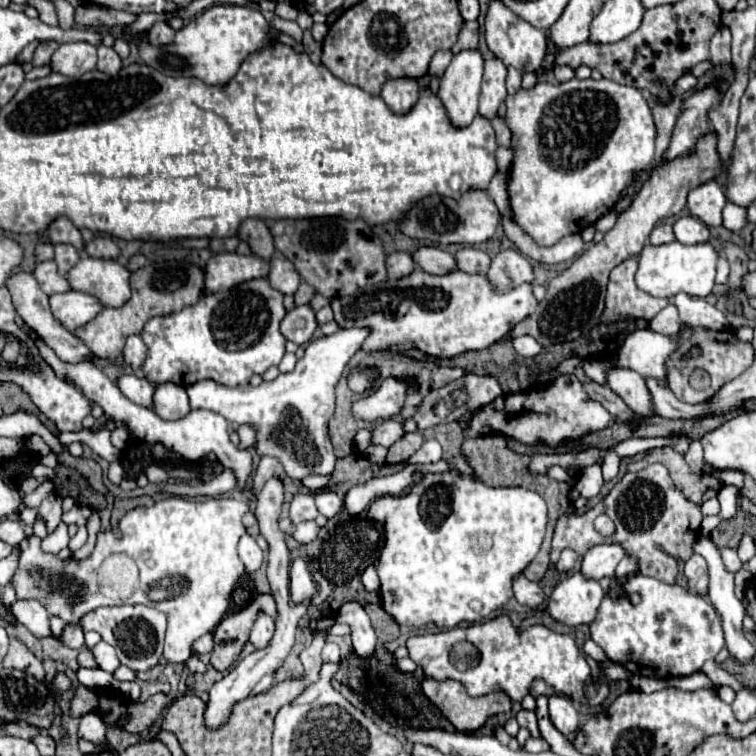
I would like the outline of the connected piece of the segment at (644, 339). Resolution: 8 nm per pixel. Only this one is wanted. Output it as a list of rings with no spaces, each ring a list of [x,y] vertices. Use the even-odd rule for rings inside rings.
[[[636,329],[626,337],[624,345],[620,347],[616,365],[634,369],[644,377],[652,375],[660,383],[664,383],[666,359],[674,347],[676,343],[670,341],[668,335],[652,333],[648,329]]]

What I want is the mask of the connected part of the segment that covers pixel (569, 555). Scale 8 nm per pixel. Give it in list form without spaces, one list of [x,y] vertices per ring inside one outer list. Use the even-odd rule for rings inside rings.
[[[566,549],[566,551],[560,555],[558,563],[556,563],[556,571],[558,571],[558,573],[568,573],[568,571],[572,571],[572,569],[576,567],[576,561],[578,561],[578,555],[576,555],[574,551]]]

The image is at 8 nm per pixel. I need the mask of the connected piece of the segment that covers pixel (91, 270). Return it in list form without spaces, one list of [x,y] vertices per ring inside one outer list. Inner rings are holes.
[[[82,255],[78,265],[66,275],[72,289],[82,289],[84,293],[94,293],[104,307],[124,305],[130,295],[130,275],[132,271],[126,263],[118,259],[96,259]]]

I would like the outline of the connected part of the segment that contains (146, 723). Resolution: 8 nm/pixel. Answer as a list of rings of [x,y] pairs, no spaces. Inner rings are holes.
[[[156,693],[146,703],[130,703],[130,723],[126,725],[126,729],[132,733],[142,733],[150,729],[164,713],[164,709],[174,701],[176,699],[166,693]]]

